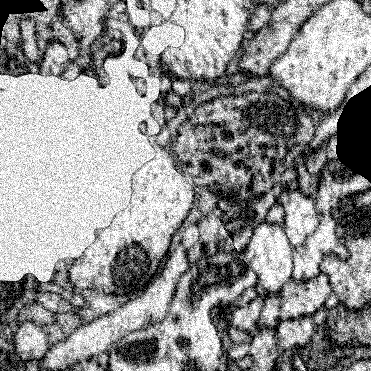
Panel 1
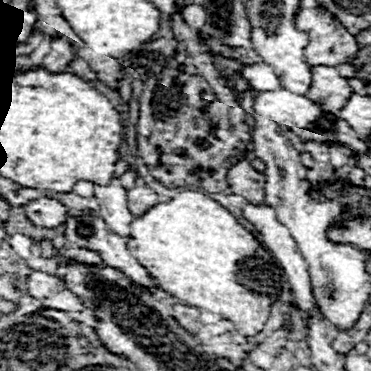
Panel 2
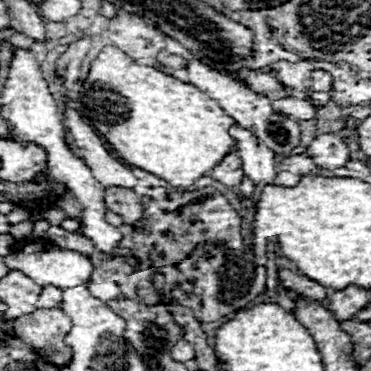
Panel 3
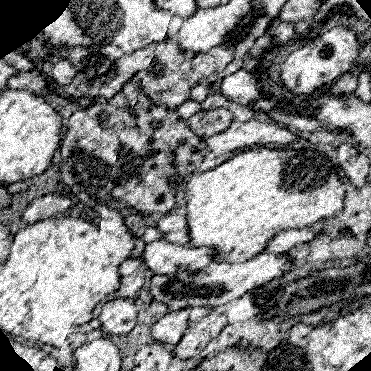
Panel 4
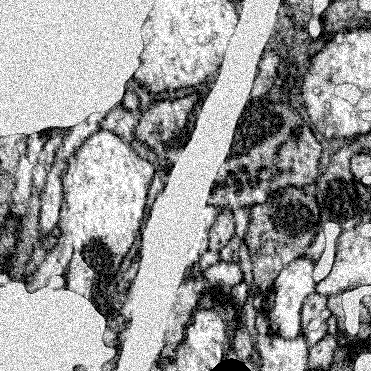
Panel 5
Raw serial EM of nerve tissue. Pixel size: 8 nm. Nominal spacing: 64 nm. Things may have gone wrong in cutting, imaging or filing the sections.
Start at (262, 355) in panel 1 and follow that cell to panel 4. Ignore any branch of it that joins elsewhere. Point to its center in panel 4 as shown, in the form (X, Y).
(299, 6)

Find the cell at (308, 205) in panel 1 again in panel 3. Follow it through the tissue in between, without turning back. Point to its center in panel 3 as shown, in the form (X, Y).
(103, 291)

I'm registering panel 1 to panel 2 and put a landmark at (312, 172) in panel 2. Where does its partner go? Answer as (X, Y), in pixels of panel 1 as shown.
(236, 306)

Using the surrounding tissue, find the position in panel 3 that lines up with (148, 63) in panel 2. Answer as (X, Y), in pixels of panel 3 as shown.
(228, 299)

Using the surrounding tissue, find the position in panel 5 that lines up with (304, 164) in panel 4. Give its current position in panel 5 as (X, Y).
(100, 262)

